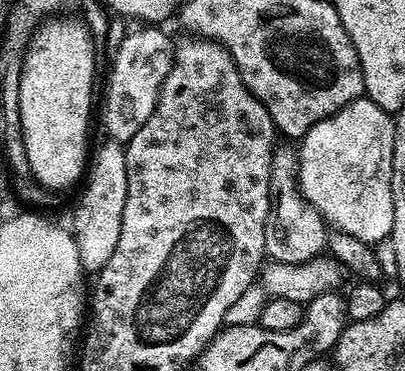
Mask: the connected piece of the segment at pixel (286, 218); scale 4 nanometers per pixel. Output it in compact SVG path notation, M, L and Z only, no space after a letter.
M277 146L272 153L270 165L270 193L268 194L268 228L266 229L266 241L264 242L265 256L274 263L302 263L321 254L328 242L329 228L320 211L314 209L314 205L304 195L300 188L300 157L295 146Z

